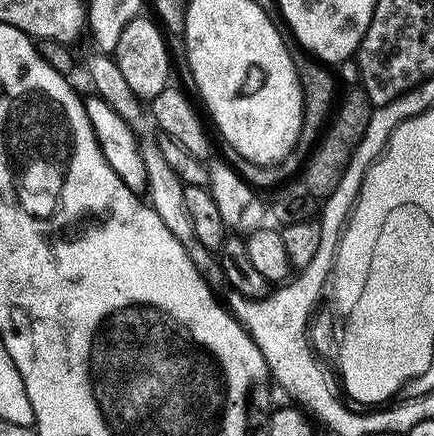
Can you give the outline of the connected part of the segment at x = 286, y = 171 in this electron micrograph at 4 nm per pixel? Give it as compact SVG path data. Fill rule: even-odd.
M294 39L287 41L287 50L293 59L293 67L299 70L299 86L303 92L303 126L301 127L299 142L295 144L294 152L291 152L285 160L279 162L277 165L249 163L249 159L237 155L237 151L228 148L224 148L222 150L223 154L221 154L222 160L234 168L235 172L256 191L264 191L263 189L267 189L266 191L274 190L280 183L294 178L296 174L300 172L301 159L306 158L307 154L311 152L315 142L318 141L319 134L323 132L333 112L333 106L337 101L335 77L327 70L330 68L312 57L311 54Z

